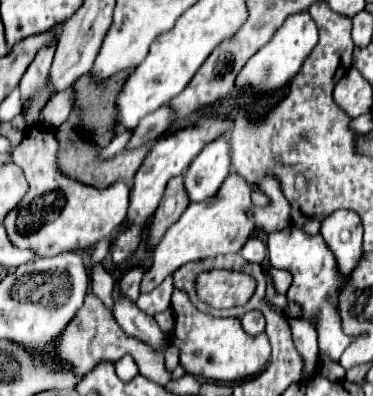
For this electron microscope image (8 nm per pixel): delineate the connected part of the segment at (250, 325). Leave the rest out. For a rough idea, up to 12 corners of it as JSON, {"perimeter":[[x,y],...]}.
{"perimeter":[[251,310],[241,318],[249,336],[265,332],[263,314]]}

